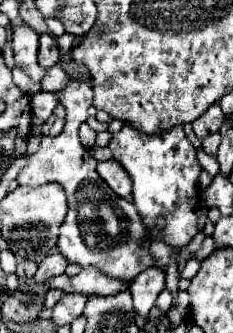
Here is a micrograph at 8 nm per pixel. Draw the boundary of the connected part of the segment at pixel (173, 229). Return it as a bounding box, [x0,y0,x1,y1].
[108,124,202,246]

